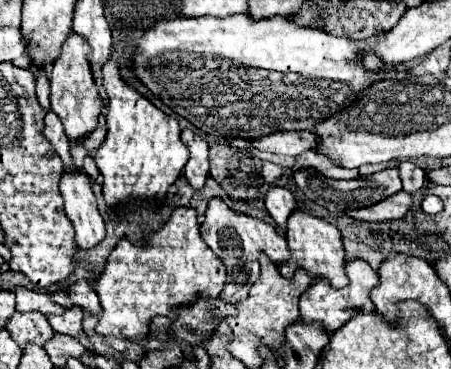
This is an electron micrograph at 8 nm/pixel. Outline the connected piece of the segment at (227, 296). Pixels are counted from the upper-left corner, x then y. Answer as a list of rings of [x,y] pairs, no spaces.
[[[220,198],[210,200],[204,224],[200,226],[200,234],[202,234],[202,240],[208,244],[208,248],[214,254],[218,254],[222,258],[222,262],[226,264],[228,276],[226,276],[226,288],[222,292],[222,298],[230,304],[236,304],[234,300],[238,300],[238,294],[234,292],[232,284],[252,286],[258,280],[258,276],[260,276],[260,262],[258,262],[260,252],[264,252],[274,264],[284,264],[290,258],[286,238],[282,238],[274,226],[230,210]]]

